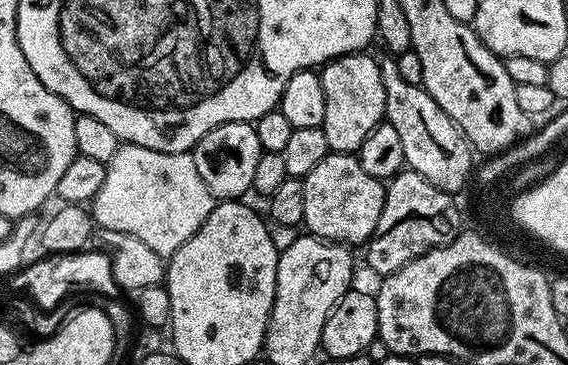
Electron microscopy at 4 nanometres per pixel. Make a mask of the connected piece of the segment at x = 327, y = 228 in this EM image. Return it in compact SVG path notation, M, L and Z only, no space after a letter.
M330 151L303 179L303 228L308 235L346 246L368 242L375 226L379 226L379 214L383 214L386 185L371 178L359 166L356 155Z

